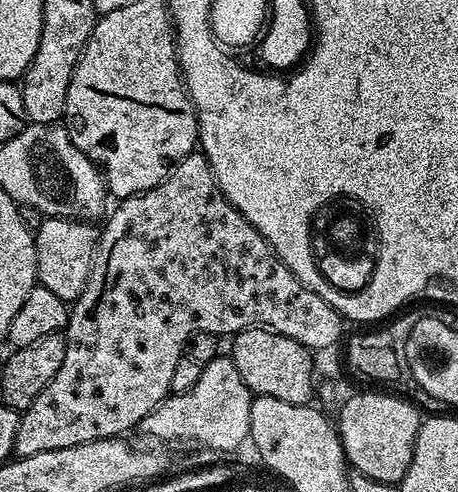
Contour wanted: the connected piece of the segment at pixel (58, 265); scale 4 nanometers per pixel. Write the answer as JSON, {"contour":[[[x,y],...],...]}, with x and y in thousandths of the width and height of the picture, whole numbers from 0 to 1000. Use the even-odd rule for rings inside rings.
{"contour":[[[103,441],[92,447],[85,470],[74,472],[81,506],[81,575],[107,587],[122,604],[133,604],[148,620],[177,604],[194,571],[207,510],[216,504],[218,463],[205,451],[179,445],[124,445]]]}

